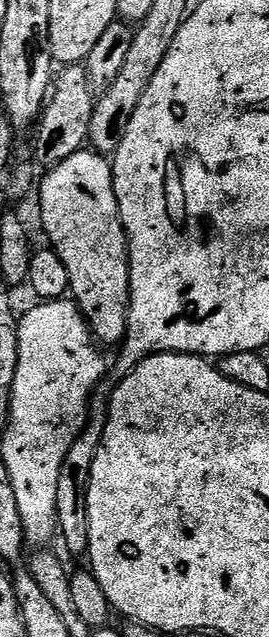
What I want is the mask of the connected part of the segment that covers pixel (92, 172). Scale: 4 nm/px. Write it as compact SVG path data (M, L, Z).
M85 148L74 152L74 156L66 156L66 160L62 160L62 164L51 167L47 171L48 174L39 179L38 194L40 190L40 222L44 225L44 230L48 233L51 249L56 251L56 255L62 260L62 264L66 264L66 272L68 273L68 288L71 297L74 299L80 311L84 314L84 321L88 323L89 330L92 331L95 341L113 342L119 344L124 340L124 333L128 327L128 295L130 293L130 268L128 267L128 237L124 235L124 225L120 219L120 209L118 208L118 200L114 192L114 180L112 179L112 164L105 155L97 154L91 148Z

